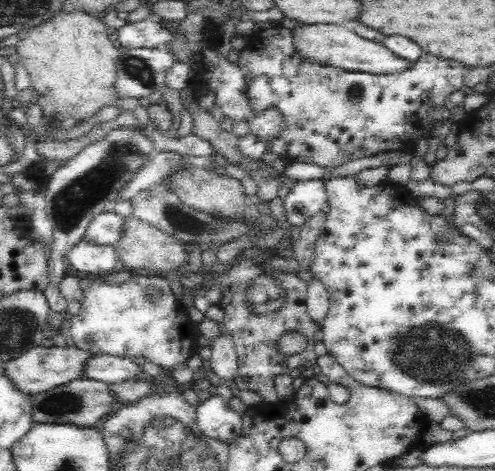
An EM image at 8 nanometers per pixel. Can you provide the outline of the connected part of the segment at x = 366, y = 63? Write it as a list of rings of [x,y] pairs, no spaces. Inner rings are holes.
[[[302,24],[292,29],[293,46],[297,54],[306,62],[317,63],[318,66],[332,66],[344,71],[365,72],[387,75],[400,73],[408,69],[410,62],[398,55],[392,54],[383,43],[366,40],[355,31],[350,31],[344,25],[333,24]]]

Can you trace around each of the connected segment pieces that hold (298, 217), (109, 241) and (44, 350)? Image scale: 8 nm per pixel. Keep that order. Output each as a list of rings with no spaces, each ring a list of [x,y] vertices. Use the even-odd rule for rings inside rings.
[[[322,180],[296,182],[283,202],[288,222],[292,226],[304,226],[312,216],[321,212],[327,200]]]
[[[114,210],[100,212],[92,217],[81,238],[96,246],[113,246],[118,242],[122,225],[122,217]]]
[[[76,346],[70,347],[30,347],[18,358],[4,364],[5,377],[24,395],[34,395],[52,390],[55,386],[65,385],[76,378],[80,378],[82,367],[92,357],[88,350],[80,350]]]

